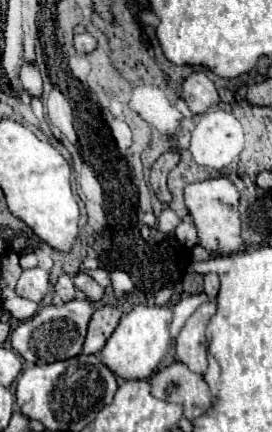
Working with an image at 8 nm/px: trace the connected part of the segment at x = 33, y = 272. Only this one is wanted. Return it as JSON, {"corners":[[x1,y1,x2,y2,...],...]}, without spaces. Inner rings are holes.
{"corners":[[36,266,36,268,22,270,22,276,18,278,18,284,16,284,16,292,18,292,22,298,40,302,40,300,46,296,48,286,50,286,50,282,48,282,48,272]]}

